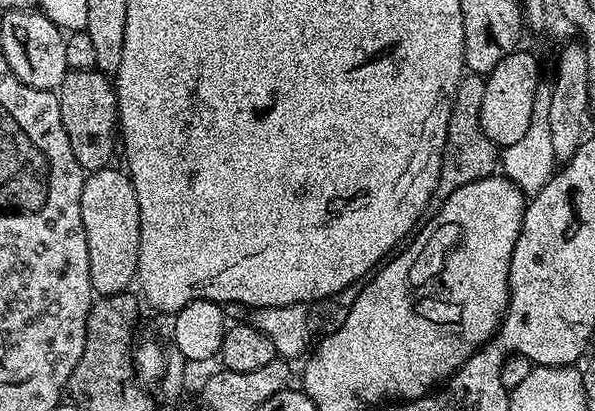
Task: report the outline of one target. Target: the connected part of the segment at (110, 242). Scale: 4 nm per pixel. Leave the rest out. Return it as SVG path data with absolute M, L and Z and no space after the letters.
M110 165L88 172L81 194L81 216L83 229L87 233L87 257L91 261L91 285L94 292L101 297L130 290L137 278L139 261L139 201L135 197L133 182L129 180L128 174L124 170L116 171L115 168L116 166Z

